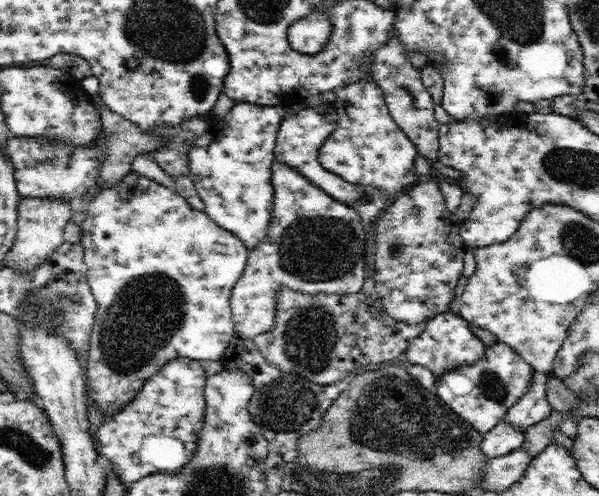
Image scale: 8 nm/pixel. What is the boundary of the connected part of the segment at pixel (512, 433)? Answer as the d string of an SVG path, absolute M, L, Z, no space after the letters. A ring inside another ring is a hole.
M504 419L484 435L480 448L492 459L518 449L524 441L525 433Z

